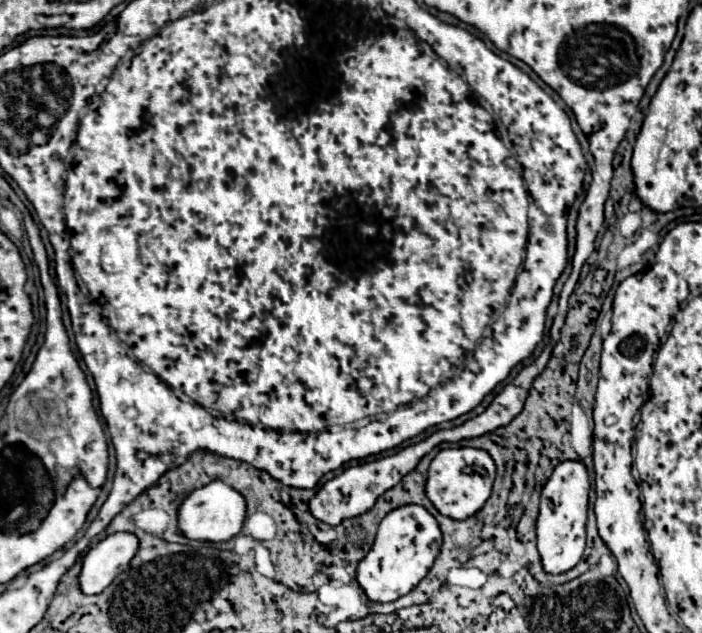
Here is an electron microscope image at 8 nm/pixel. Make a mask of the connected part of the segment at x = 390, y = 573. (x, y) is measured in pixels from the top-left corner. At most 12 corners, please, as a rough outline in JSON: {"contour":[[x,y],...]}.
{"contour":[[423,506],[391,510],[357,580],[375,602],[405,596],[441,550]]}

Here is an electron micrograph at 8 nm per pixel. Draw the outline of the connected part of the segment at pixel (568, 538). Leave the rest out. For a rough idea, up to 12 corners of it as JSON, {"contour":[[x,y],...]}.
{"contour":[[561,462],[541,492],[537,548],[545,572],[585,550],[589,476]]}

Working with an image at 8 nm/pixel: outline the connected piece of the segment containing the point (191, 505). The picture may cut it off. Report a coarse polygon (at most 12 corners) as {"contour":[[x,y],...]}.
{"contour":[[221,480],[191,492],[179,528],[191,540],[241,532],[245,498]]}

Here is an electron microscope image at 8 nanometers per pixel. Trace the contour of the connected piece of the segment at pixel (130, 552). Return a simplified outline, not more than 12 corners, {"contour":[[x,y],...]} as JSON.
{"contour":[[115,532],[83,558],[85,594],[103,592],[133,560],[139,540]]}

